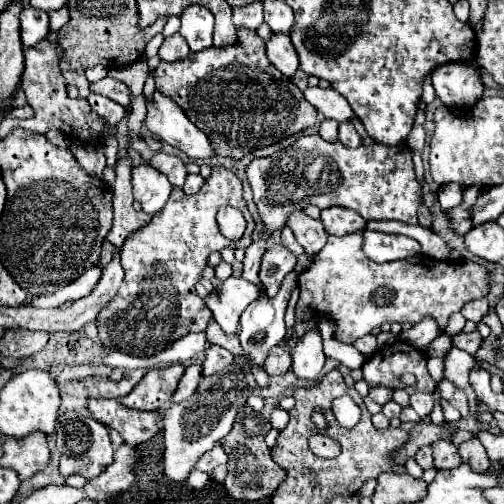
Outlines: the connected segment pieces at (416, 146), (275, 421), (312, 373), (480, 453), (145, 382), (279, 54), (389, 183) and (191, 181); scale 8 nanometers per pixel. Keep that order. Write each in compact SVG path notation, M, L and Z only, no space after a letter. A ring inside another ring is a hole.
M414 126L406 142L408 142L408 146L410 146L412 150L422 152L422 150L424 150L424 126Z
M274 408L272 410L272 416L270 416L270 424L272 424L272 428L282 430L288 424L288 412L284 412L280 408Z
M310 330L308 334L298 338L292 350L292 370L298 378L316 380L324 366L324 360L326 354L322 350L322 338L318 330Z
M476 436L462 442L458 446L458 450L460 450L462 462L472 466L472 470L476 470L476 472L488 472L490 470L490 458L486 454L486 448L482 446L482 442Z
M182 364L152 370L134 386L130 394L118 398L118 402L134 410L146 410L146 412L160 410L176 392L182 374L184 374Z
M272 34L266 42L266 54L284 76L292 76L298 70L298 54L288 34Z
M318 134L302 136L286 150L280 150L270 158L254 160L246 172L260 218L266 224L266 232L284 228L288 214L304 210L308 204L318 208L352 208L364 220L398 220L418 224L416 210L420 206L420 188L414 176L412 150L406 144L392 148L372 144L352 150L340 142L330 144Z
M188 174L186 184L184 184L184 188L182 188L182 190L184 190L186 194L196 194L196 192L200 190L202 182L204 182L204 178L202 178L200 174Z

